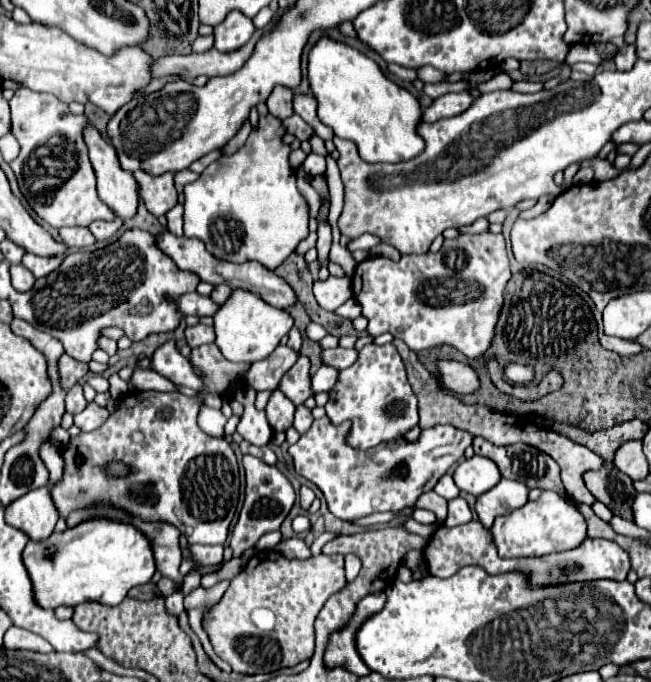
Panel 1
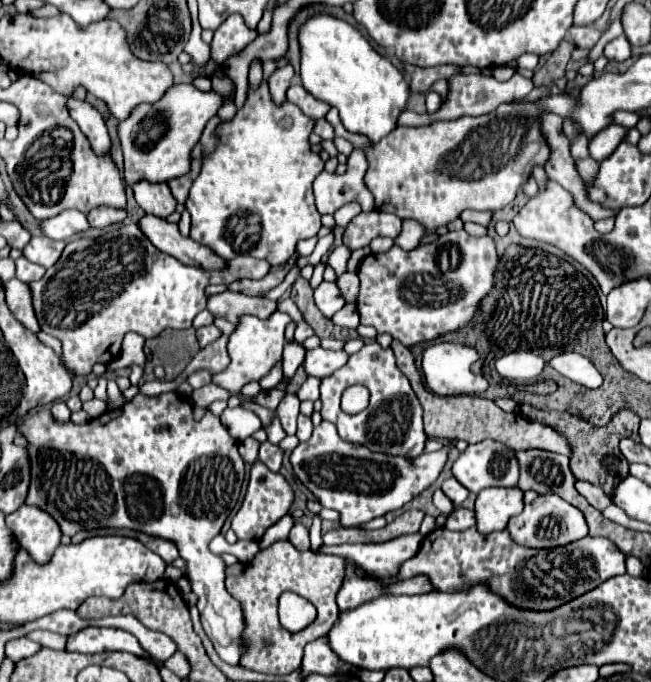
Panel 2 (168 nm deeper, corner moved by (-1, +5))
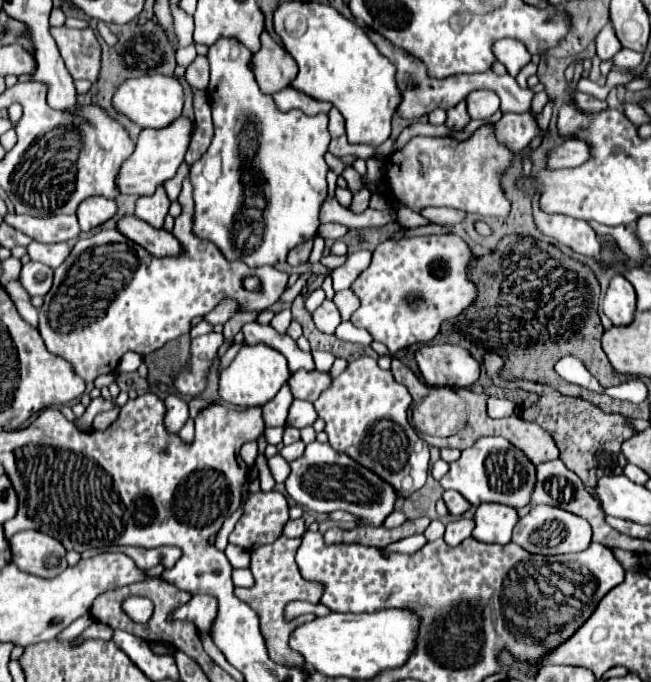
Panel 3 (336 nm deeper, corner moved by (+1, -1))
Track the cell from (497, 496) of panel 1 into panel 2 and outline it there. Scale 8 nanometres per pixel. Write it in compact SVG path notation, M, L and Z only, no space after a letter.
M484 489L476 499L476 529L480 533L502 531L508 519L524 509L520 489Z

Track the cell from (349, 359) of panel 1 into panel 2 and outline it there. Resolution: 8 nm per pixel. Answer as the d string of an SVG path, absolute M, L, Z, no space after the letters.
M318 347L318 349L312 349L306 353L304 371L306 371L306 375L326 379L334 371L338 371L342 365L346 365L346 359L348 359L348 355L344 351L326 351L326 349Z

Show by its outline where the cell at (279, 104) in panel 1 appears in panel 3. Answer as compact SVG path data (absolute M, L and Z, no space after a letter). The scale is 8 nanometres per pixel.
M264 31L260 39L262 47L252 57L252 69L260 85L260 91L266 95L274 95L292 83L292 79L298 73L298 67L292 61L292 57L286 53L286 49L282 49L268 35L268 31Z

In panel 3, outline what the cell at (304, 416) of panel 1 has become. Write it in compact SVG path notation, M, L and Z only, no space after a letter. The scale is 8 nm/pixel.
M300 439L300 441L292 443L292 445L284 445L284 449L280 453L282 453L282 457L286 461L294 461L294 457L300 457L302 455L302 449L304 449L304 441Z

